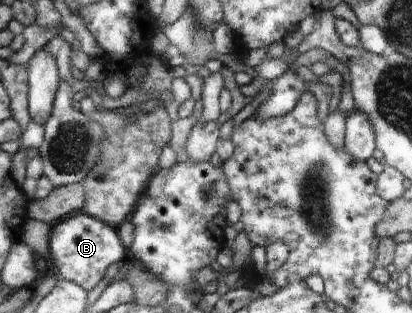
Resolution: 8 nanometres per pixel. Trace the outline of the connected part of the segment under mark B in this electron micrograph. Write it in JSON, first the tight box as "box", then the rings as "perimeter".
{"box":[49,212,129,293],"perimeter":[[[83,212],[66,217],[51,228],[49,261],[59,279],[77,283],[88,293],[92,291],[110,265],[123,262],[129,251],[122,244],[118,229]]]}

